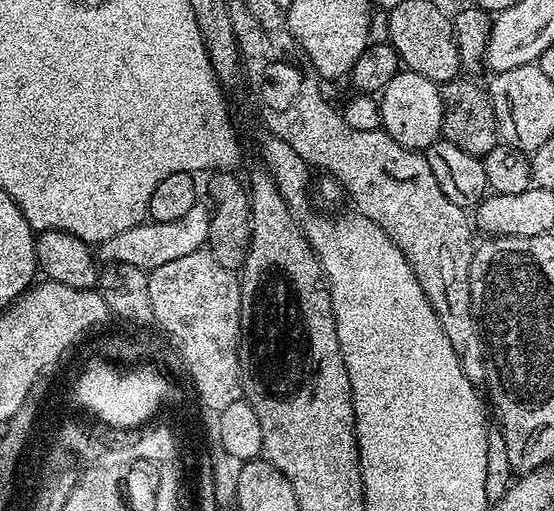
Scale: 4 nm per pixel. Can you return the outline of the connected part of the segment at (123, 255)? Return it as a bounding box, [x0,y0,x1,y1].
[97,202,211,274]

